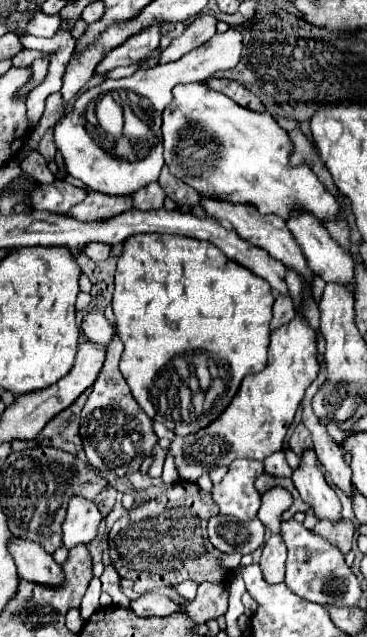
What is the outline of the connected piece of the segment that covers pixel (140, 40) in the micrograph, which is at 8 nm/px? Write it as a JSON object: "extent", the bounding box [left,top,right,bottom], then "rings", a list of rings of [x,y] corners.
{"extent":[96,21,162,73],"rings":[[[160,21],[140,29],[136,35],[128,37],[128,41],[124,41],[120,47],[112,49],[110,53],[106,53],[106,57],[98,63],[96,71],[98,73],[106,73],[106,71],[116,69],[120,65],[132,65],[132,63],[140,61],[152,49],[158,47],[158,43],[160,43],[160,29],[162,29]]]}

